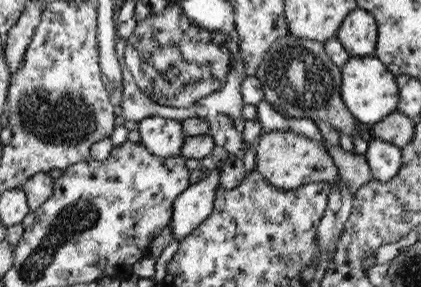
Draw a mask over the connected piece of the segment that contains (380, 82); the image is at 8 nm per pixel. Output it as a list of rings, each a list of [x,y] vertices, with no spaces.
[[[351,57],[341,68],[341,97],[347,109],[363,126],[379,123],[397,110],[399,85],[395,75],[379,57]]]

